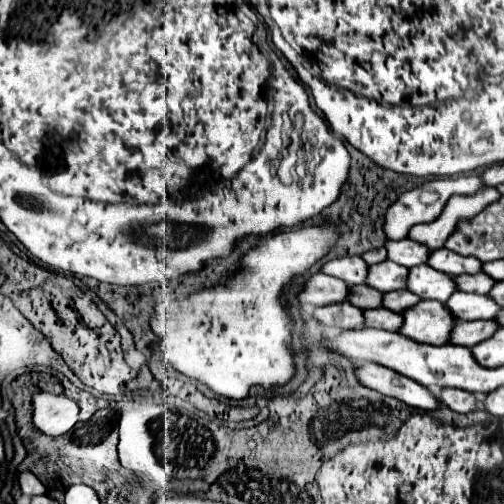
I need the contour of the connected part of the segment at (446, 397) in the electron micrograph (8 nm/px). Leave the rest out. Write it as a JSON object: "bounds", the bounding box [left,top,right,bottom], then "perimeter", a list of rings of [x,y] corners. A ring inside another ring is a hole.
{"bounds":[441,389,477,413],"perimeter":[[[443,389],[441,391],[441,403],[457,413],[469,413],[477,409],[477,395],[463,391],[463,389]]]}

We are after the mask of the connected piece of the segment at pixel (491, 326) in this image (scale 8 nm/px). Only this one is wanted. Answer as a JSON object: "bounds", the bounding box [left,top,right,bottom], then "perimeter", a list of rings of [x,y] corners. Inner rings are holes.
{"bounds":[451,319,501,345],"perimeter":[[[495,319],[487,321],[459,321],[451,333],[453,345],[477,345],[485,339],[489,339],[501,325]]]}

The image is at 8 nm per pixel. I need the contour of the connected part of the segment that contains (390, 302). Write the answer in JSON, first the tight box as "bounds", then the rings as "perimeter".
{"bounds":[383,289,421,313],"perimeter":[[[407,289],[403,291],[389,291],[385,293],[385,305],[383,307],[389,307],[389,309],[395,309],[397,313],[417,305],[421,299],[415,295],[415,293],[409,293]]]}

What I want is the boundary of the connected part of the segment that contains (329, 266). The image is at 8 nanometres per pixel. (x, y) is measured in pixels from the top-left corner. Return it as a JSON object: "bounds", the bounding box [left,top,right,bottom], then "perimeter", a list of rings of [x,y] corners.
{"bounds":[321,257,369,285],"perimeter":[[[341,257],[327,261],[321,271],[333,277],[341,277],[343,281],[349,281],[349,285],[359,285],[365,283],[367,269],[369,265],[361,257]]]}

